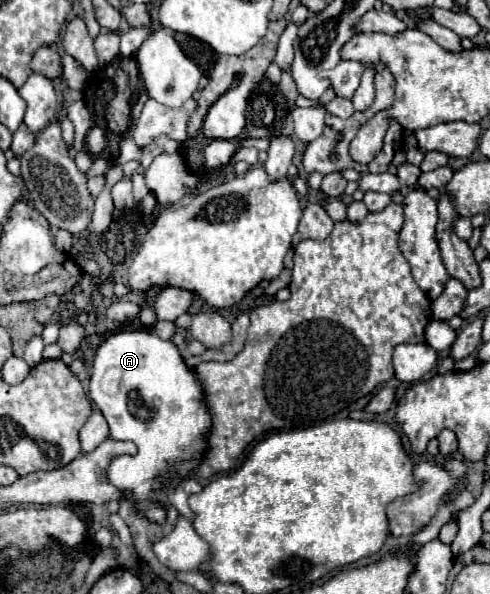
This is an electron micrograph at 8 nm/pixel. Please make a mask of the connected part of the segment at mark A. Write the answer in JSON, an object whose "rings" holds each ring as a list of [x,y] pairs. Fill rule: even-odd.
{"rings":[[[117,331],[111,337],[107,337],[101,347],[95,353],[93,371],[91,371],[91,383],[89,383],[89,397],[93,403],[103,411],[107,423],[109,423],[109,435],[119,441],[133,441],[139,449],[135,457],[121,455],[115,457],[109,465],[109,481],[119,489],[129,489],[133,493],[133,499],[139,501],[139,505],[159,505],[157,495],[165,489],[165,485],[157,483],[155,477],[165,471],[175,471],[175,477],[189,477],[187,465],[195,465],[195,453],[199,453],[199,437],[207,431],[207,409],[199,405],[199,381],[191,377],[191,369],[183,363],[177,347],[173,341],[163,341],[155,333],[149,331]],[[139,399],[143,407],[151,411],[149,419],[139,419],[137,409],[131,401]]]}

